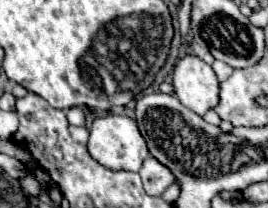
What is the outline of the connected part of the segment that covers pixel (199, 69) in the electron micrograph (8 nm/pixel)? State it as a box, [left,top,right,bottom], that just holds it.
[172,54,218,116]

